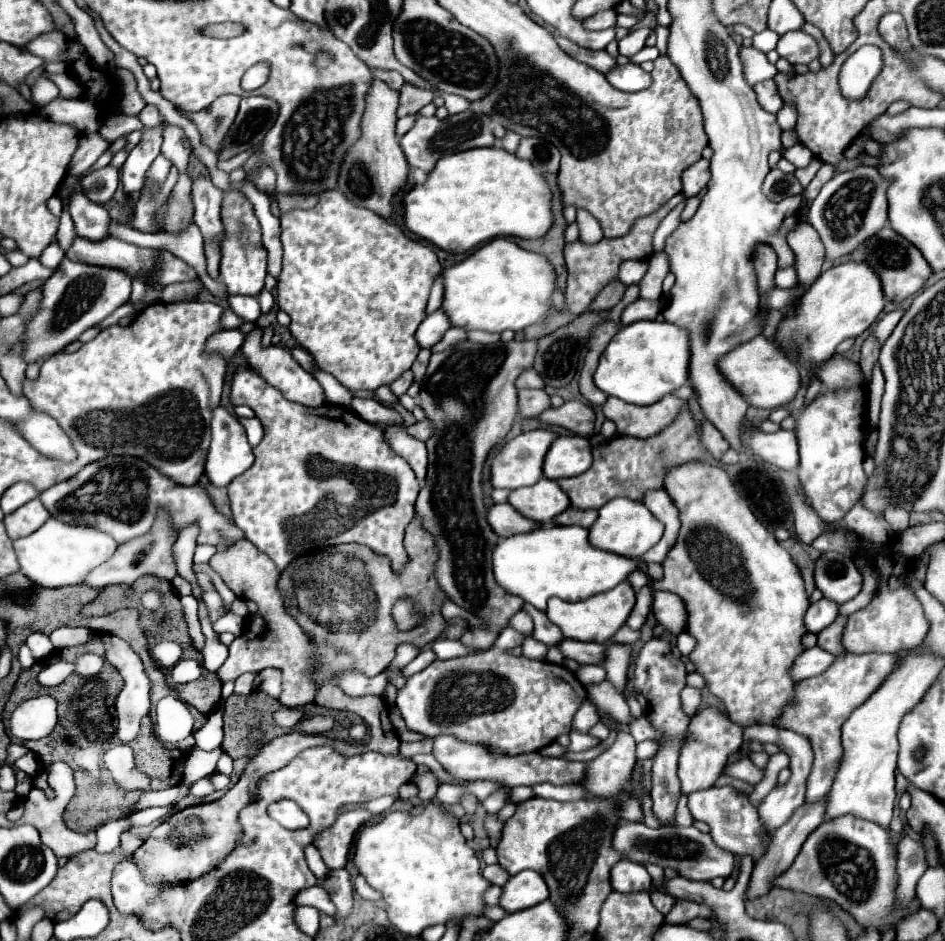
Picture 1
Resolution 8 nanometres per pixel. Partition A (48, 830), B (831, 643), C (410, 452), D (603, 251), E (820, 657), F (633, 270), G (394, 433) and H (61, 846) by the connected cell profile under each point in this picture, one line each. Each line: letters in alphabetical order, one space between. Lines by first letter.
A H
B
C G
D
E
F

